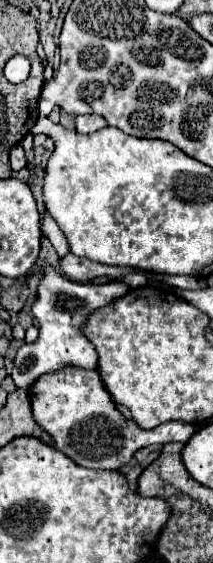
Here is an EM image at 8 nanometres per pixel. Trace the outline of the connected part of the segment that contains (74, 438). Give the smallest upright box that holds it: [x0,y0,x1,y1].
[29,368,195,470]

